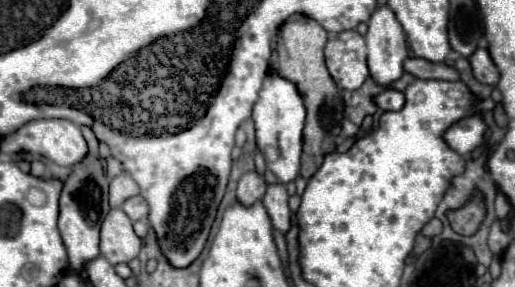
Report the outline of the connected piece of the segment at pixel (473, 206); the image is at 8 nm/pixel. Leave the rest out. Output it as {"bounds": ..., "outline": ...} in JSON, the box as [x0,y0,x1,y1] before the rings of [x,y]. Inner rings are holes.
{"bounds":[448,194,484,236],"outline":[[[476,194],[464,208],[460,208],[456,212],[448,212],[448,218],[450,218],[452,228],[458,234],[472,236],[478,230],[480,222],[484,220],[484,202],[482,202],[482,196]]]}

